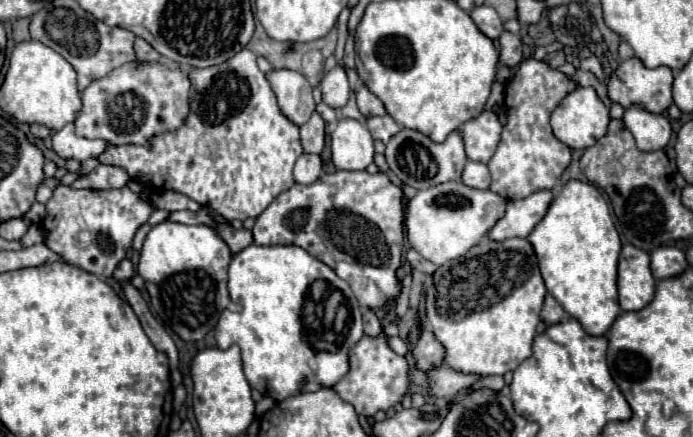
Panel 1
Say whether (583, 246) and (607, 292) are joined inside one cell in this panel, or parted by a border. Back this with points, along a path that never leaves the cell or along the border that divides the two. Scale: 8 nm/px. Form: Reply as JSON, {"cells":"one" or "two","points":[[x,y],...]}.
{"cells":"one","points":[[597,255],[609,277]]}

